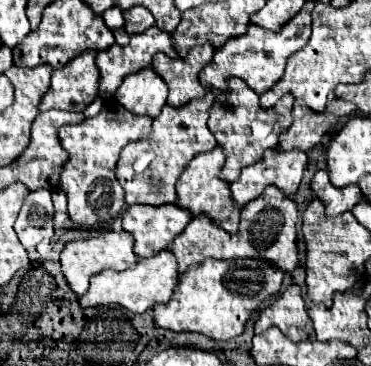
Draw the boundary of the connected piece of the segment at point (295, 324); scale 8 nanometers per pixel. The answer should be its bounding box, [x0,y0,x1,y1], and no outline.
[255,284,317,342]

